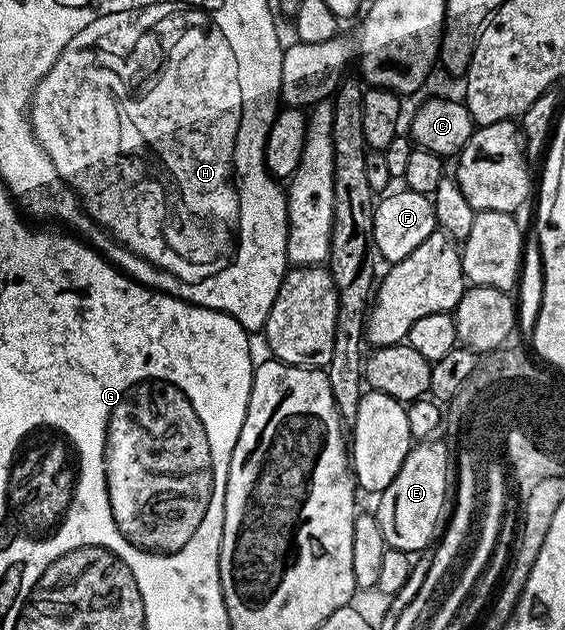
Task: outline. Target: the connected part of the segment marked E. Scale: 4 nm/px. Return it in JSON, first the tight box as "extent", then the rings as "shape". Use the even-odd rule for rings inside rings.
{"extent":[377,439,452,555],"shape":[[[427,439],[410,448],[396,479],[377,498],[380,531],[384,531],[384,539],[391,549],[417,555],[430,540],[435,540],[438,520],[446,509],[446,488],[452,485],[452,457],[450,461],[445,443],[438,440]]]}

